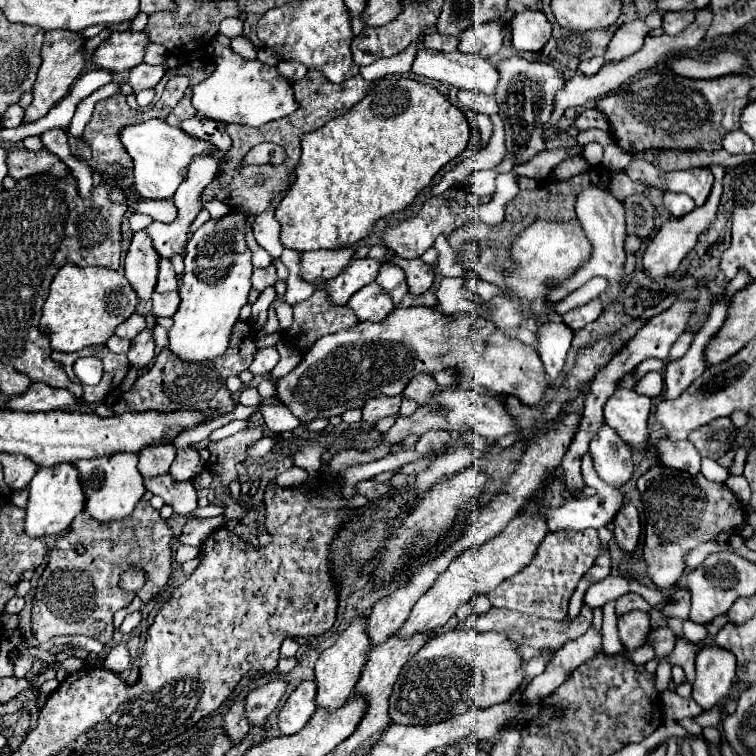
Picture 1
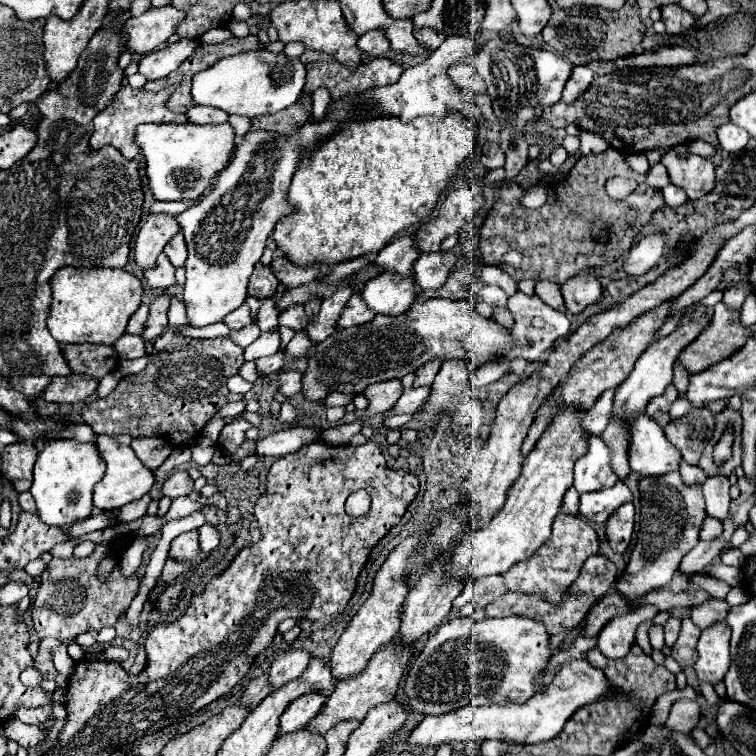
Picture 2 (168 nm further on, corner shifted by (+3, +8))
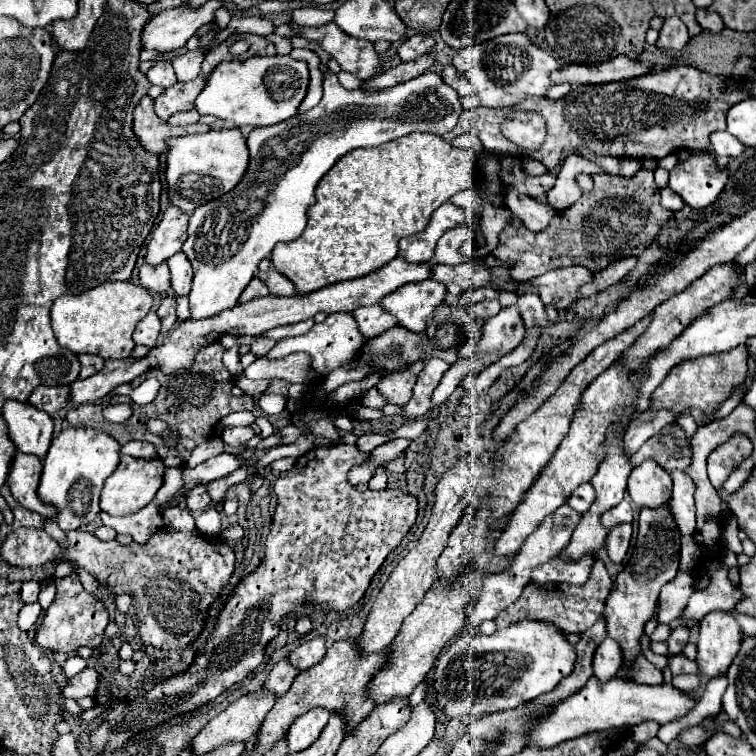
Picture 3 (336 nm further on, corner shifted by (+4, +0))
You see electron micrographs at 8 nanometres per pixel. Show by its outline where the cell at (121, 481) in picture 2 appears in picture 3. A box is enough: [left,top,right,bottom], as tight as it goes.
[101,456,165,516]

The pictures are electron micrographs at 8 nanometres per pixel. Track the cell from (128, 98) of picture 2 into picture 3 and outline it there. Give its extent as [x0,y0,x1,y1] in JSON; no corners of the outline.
[133,96,211,152]

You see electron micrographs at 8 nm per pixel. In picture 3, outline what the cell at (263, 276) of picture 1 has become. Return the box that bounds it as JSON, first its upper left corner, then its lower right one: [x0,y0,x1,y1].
[239,278,269,302]

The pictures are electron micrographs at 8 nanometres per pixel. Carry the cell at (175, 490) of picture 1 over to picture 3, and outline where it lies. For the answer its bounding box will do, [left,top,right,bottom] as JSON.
[185,486,211,512]

